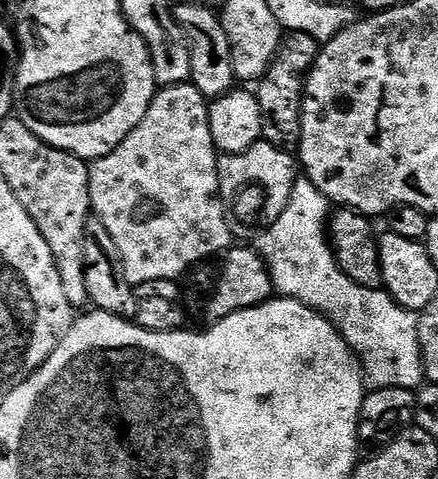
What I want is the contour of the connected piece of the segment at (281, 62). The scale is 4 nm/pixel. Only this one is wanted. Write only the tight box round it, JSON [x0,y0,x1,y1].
[256,31,320,152]

